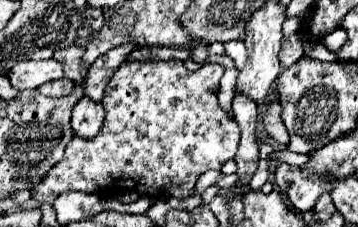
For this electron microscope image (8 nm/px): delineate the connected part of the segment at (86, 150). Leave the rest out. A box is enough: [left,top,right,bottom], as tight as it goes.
[32,61,240,203]

